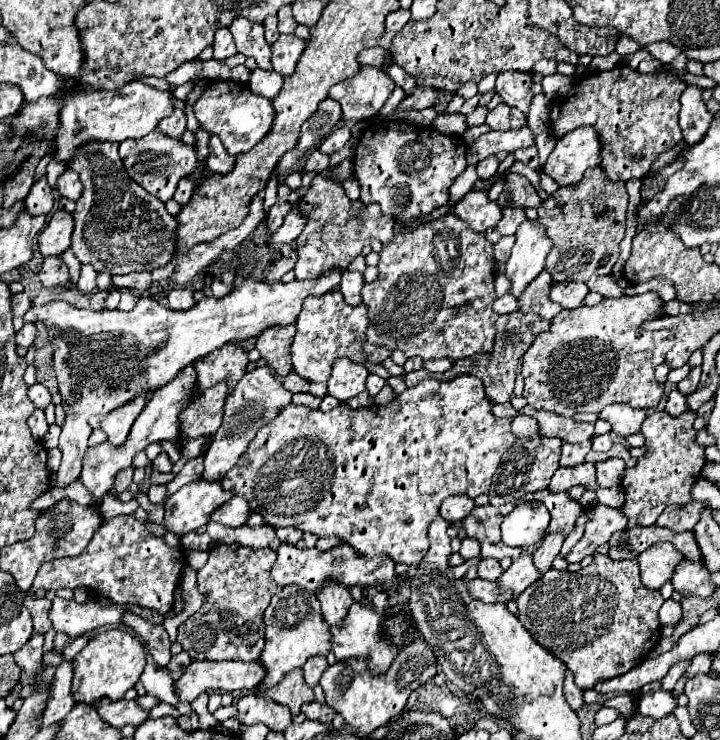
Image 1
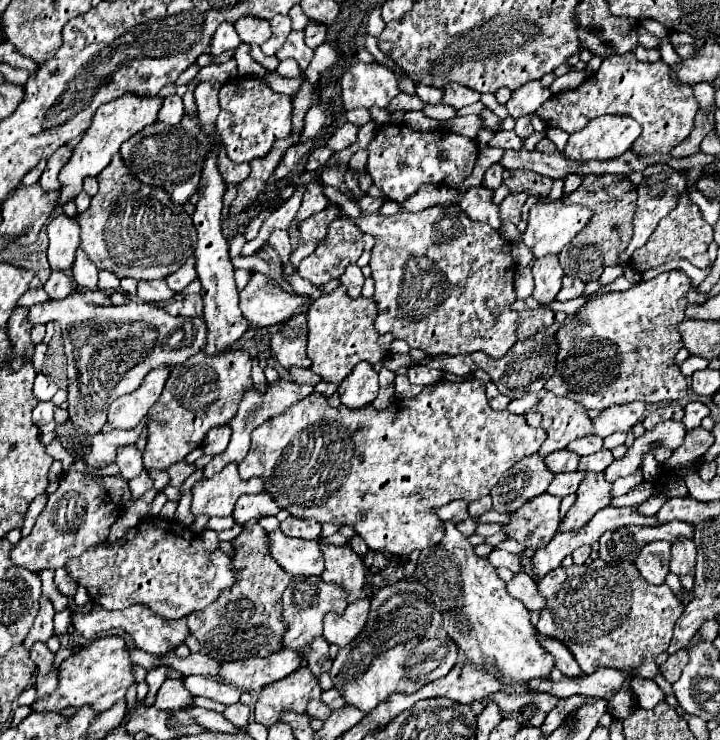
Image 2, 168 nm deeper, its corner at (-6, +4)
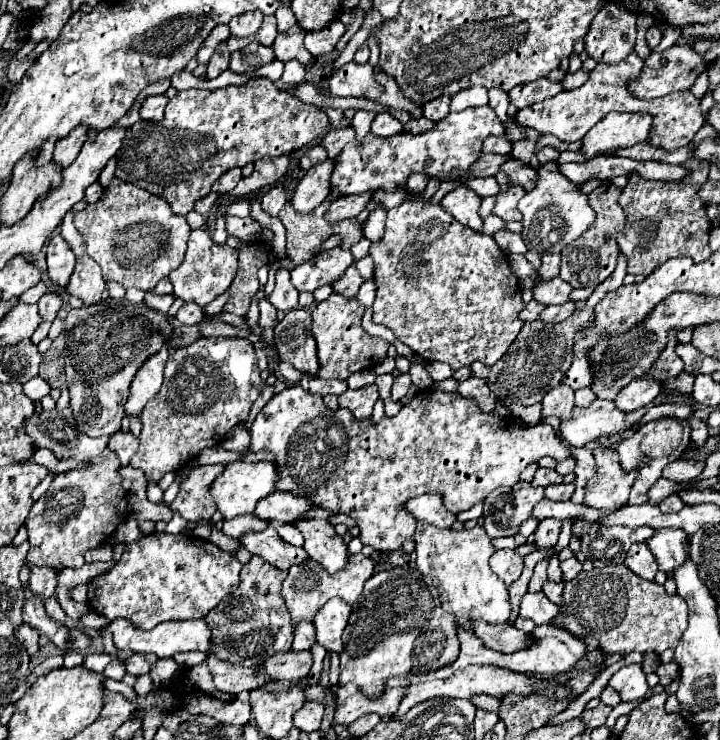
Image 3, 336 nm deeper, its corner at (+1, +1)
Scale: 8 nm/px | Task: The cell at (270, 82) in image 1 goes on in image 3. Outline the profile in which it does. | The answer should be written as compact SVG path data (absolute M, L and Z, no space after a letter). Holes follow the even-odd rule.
M290 60L284 64L284 74L282 74L282 82L286 84L298 84L304 80L304 66L296 60Z

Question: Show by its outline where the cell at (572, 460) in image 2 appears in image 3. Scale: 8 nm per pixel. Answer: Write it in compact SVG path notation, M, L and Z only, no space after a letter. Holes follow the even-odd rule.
M538 468L532 480L534 486L542 486L542 488L546 488L548 484L560 484L560 482L562 482L562 476L550 468Z

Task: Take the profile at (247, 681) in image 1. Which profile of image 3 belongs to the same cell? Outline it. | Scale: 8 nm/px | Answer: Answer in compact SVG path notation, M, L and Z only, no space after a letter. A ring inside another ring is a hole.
M282 652L274 654L266 662L258 666L258 670L264 670L266 676L272 682L292 682L302 680L310 672L312 666L312 654L310 652Z

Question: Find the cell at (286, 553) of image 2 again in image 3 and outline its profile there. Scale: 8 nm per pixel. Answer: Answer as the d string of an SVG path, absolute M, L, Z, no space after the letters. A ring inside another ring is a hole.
M268 526L264 532L250 532L240 538L240 544L252 552L262 556L266 562L276 566L278 570L288 570L292 564L302 564L306 562L308 554L304 548L296 548L286 544L274 526Z

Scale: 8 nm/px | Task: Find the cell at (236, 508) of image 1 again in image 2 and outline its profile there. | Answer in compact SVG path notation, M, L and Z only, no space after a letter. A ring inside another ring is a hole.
M265 491L265 493L259 493L259 495L243 495L237 501L233 517L235 517L237 523L243 525L243 523L247 523L251 519L261 519L261 517L267 517L267 515L277 515L279 511L281 511L281 507L273 499L273 495L269 495Z

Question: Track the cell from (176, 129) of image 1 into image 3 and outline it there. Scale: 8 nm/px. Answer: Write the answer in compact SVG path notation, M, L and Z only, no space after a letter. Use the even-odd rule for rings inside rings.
M158 94L158 96L148 96L146 102L142 104L140 116L144 120L152 120L152 122L160 122L164 118L164 108L168 104L168 96L166 94Z

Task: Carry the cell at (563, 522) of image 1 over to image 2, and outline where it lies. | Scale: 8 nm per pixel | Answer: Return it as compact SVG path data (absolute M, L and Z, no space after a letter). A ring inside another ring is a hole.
M549 493L539 495L537 499L533 499L533 503L525 503L525 507L521 507L521 511L513 515L513 521L503 525L503 531L525 547L541 549L557 533L559 503L561 499Z

